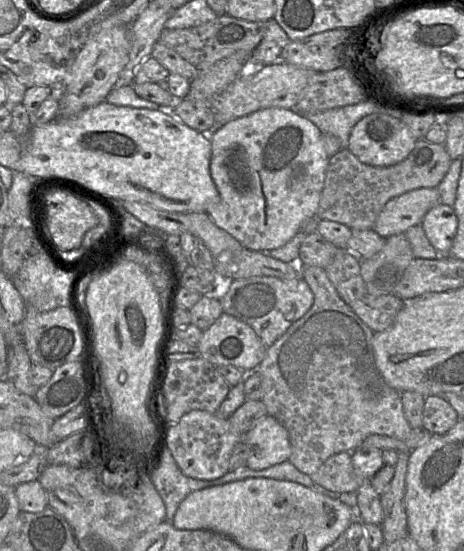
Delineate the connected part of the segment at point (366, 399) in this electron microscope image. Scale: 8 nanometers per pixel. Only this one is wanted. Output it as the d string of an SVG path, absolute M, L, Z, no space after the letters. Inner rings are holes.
M302 266L301 277L309 285L314 295L314 302L307 313L299 320L294 322L290 328L271 346L267 347L265 357L256 371L259 373L262 382L263 395L261 401L266 406L269 416L279 420L289 433L292 447L288 461L293 464L300 472L311 476L322 464L331 456L342 452L353 452L360 448L366 437L373 434L386 435L399 440L408 439L415 431L404 416L401 393L390 387L381 375L375 361L373 350L374 331L371 330L342 300L336 288L328 278L326 269L317 266Z

